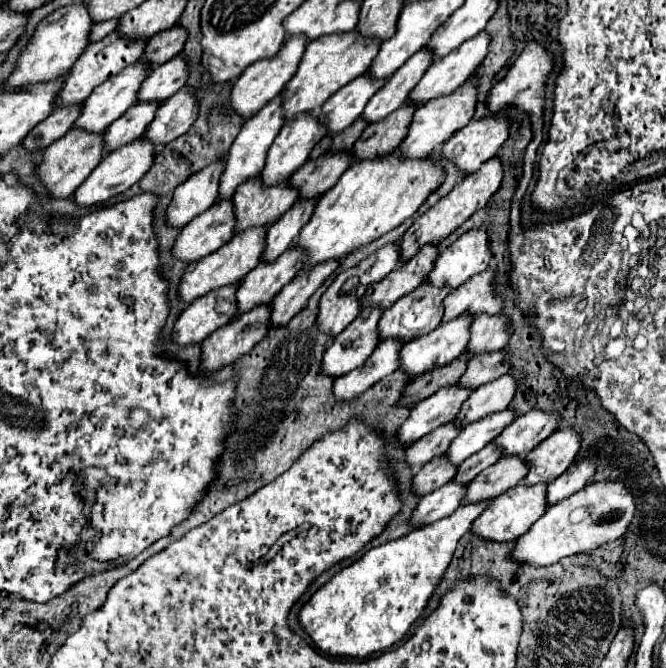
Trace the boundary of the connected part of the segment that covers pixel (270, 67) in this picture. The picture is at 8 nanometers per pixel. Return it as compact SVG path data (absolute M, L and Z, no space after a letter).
M291 35L291 37L285 39L285 43L283 43L283 47L281 47L281 51L277 55L255 61L253 65L249 65L241 73L241 77L233 83L233 89L231 89L231 105L243 119L249 119L251 115L255 115L265 103L269 103L275 95L279 95L283 91L285 83L289 83L289 79L295 75L295 71L297 71L297 67L301 63L307 41L309 39L305 35Z

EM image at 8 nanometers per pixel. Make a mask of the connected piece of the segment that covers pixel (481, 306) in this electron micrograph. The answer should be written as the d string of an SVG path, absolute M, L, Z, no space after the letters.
M487 269L483 273L469 277L461 287L453 289L443 301L443 307L445 307L443 321L451 321L453 317L463 313L471 313L471 315L501 313L503 301L495 293L493 283L495 283L495 271Z

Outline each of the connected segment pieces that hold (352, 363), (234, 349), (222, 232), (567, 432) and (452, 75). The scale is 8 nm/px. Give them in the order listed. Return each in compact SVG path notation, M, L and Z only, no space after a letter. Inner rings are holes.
M365 307L357 319L331 341L321 369L325 373L333 373L333 377L339 377L361 367L379 343L377 323L381 313L381 307Z
M261 303L219 327L203 341L203 369L219 369L249 353L269 329L271 305ZM265 323L265 325L263 325ZM261 325L261 327L257 327Z
M223 199L181 229L173 247L173 255L181 261L195 263L225 245L235 235L235 225L237 219L233 201Z
M573 427L559 429L553 435L549 435L545 441L541 441L527 457L529 473L525 477L527 485L533 483L549 483L563 475L563 471L573 465L577 459L581 447L581 433Z
M481 31L469 41L461 43L457 49L453 49L447 57L437 59L437 63L429 67L427 75L413 89L409 101L421 105L433 97L453 93L477 71L477 67L489 53L489 43L491 35L487 31Z

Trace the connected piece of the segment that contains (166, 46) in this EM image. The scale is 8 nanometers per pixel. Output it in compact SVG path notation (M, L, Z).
M173 25L171 29L153 35L153 37L149 39L149 43L147 43L143 61L151 63L151 65L155 65L155 67L167 63L169 59L177 57L177 55L183 51L183 45L185 45L187 37L189 37L189 33L187 33L187 29L181 27L181 25Z

